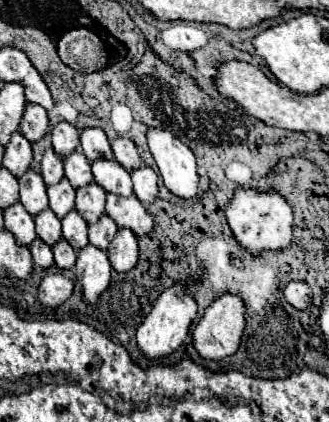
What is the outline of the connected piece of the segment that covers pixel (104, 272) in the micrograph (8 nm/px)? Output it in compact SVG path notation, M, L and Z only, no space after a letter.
M86 245L78 251L76 257L76 279L82 285L84 299L88 303L96 303L100 293L110 283L110 261L108 253L104 249L98 249L94 245Z

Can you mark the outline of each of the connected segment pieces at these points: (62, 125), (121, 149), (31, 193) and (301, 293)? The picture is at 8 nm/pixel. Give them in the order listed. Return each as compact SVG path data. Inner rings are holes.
M60 121L58 125L52 127L52 147L58 155L66 157L70 155L72 151L76 151L80 143L80 131L68 123L68 121Z
M116 137L112 141L112 151L114 151L114 159L118 163L122 163L126 169L136 169L142 165L138 151L136 151L136 145L130 137Z
M28 169L18 181L20 181L20 201L22 205L26 205L30 215L36 215L42 209L48 209L46 183L38 171Z
M290 281L284 289L284 297L294 305L296 309L306 309L312 301L312 289L306 281Z

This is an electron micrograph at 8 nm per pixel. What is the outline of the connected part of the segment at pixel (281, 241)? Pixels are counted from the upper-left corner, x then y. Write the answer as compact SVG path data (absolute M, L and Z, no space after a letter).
M236 187L234 197L226 207L226 219L238 243L250 249L252 253L260 253L264 249L282 249L290 245L294 213L288 201L278 191L258 191L258 189Z

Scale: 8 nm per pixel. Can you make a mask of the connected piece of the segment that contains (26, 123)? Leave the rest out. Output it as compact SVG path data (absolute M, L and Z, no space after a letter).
M28 103L26 109L24 109L22 123L20 123L20 131L30 143L38 141L48 131L48 113L46 113L46 109L42 105Z

